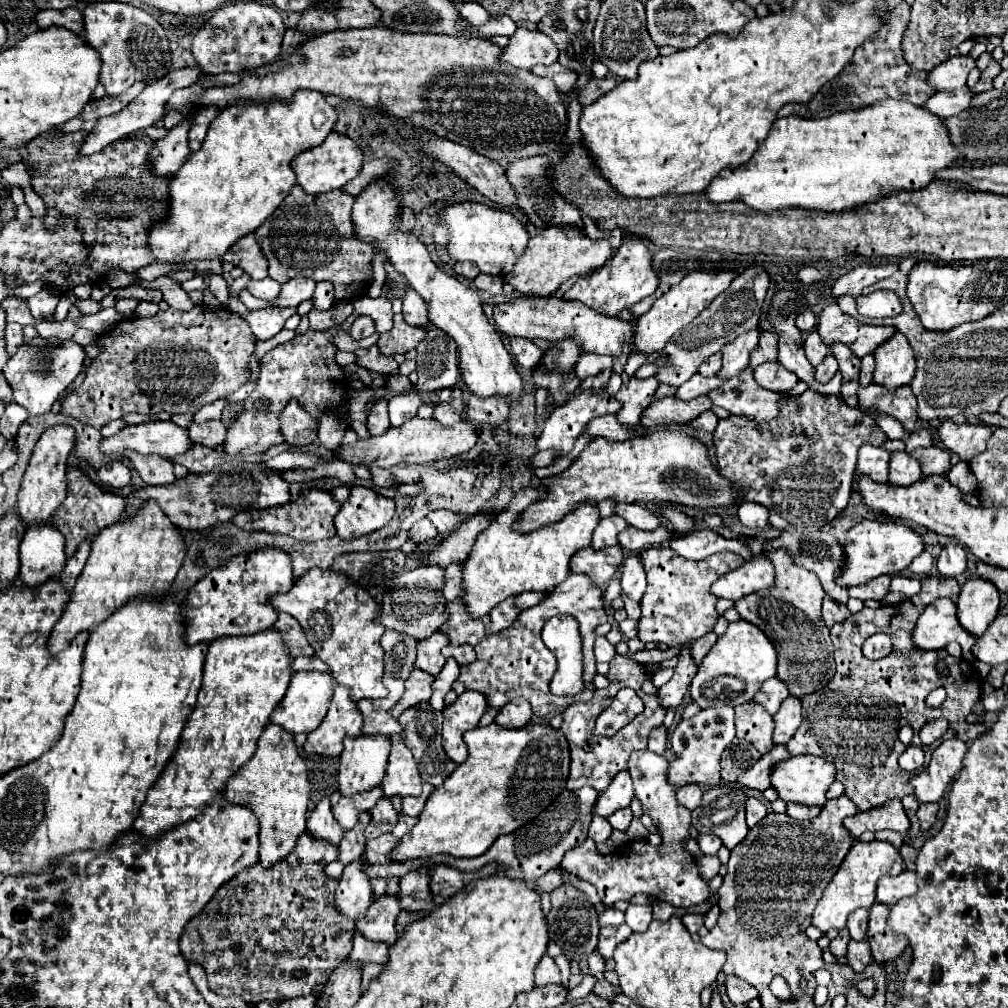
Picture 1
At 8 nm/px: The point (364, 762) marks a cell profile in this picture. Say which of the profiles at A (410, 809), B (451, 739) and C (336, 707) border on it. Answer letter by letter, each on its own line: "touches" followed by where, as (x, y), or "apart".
A: apart
B: apart
C: touches (343, 739)

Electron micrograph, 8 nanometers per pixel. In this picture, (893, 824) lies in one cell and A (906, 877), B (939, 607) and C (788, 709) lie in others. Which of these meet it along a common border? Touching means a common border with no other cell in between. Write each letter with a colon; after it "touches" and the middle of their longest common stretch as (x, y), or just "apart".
A: apart
B: apart
C: apart

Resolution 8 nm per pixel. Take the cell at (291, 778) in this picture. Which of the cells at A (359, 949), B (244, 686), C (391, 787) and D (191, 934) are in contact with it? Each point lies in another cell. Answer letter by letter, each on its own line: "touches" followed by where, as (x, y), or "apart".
A: apart
B: touches (248, 758)
C: apart
D: touches (284, 856)

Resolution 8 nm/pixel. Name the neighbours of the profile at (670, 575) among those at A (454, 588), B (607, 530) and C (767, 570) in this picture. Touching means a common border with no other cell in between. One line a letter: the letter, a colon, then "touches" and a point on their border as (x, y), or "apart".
A: apart
B: apart
C: touches (719, 576)

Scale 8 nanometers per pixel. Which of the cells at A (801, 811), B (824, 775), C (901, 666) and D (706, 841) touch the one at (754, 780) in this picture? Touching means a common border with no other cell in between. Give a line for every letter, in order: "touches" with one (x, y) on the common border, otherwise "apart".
A: apart
B: touches (774, 768)
C: touches (788, 750)
D: apart

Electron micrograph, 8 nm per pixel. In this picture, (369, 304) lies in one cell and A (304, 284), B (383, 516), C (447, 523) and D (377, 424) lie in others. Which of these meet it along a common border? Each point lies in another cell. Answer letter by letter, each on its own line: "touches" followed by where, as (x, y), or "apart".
A: apart
B: apart
C: apart
D: apart

